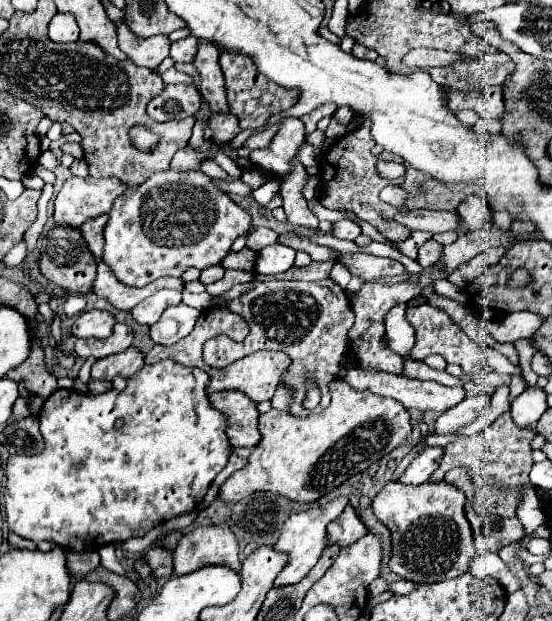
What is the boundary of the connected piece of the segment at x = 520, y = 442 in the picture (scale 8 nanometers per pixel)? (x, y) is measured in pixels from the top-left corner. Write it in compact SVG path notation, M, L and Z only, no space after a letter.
M505 412L501 414L489 428L485 428L483 432L475 434L475 436L469 436L469 438L457 438L453 442L449 442L447 446L443 446L443 458L439 462L439 468L433 472L433 476L427 480L427 482L441 482L443 476L453 470L453 468L465 468L475 484L475 498L473 498L473 508L479 516L505 516L505 518L513 518L517 514L517 506L521 502L521 488L525 484L529 484L529 470L533 466L533 460L531 460L531 440L533 440L535 432L527 430L527 428L519 428L513 420L511 420L511 414Z

